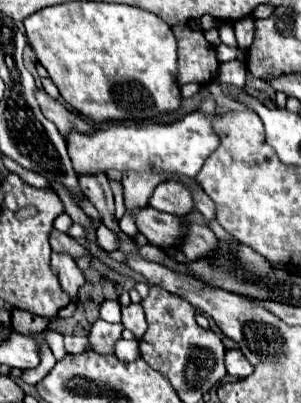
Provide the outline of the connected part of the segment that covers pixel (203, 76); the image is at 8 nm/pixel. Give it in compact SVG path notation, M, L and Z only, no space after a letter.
M176 23L174 35L178 39L178 85L210 83L218 75L218 59L202 31L196 33L188 25Z

